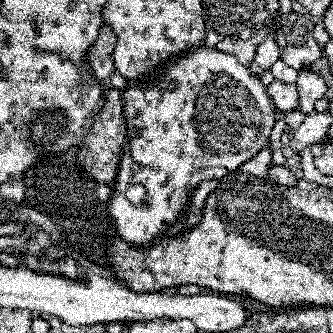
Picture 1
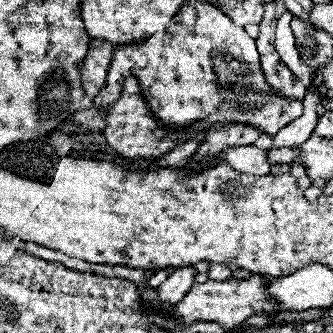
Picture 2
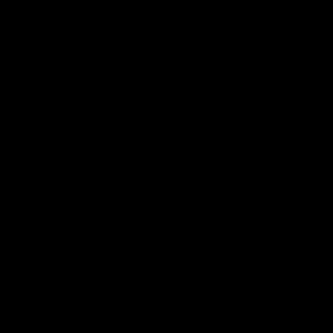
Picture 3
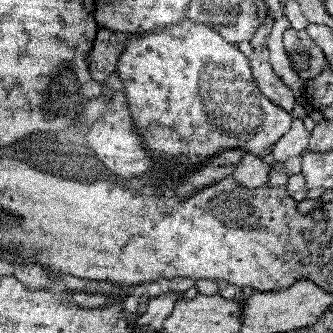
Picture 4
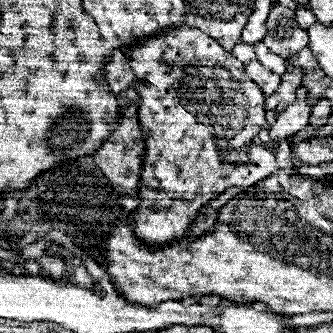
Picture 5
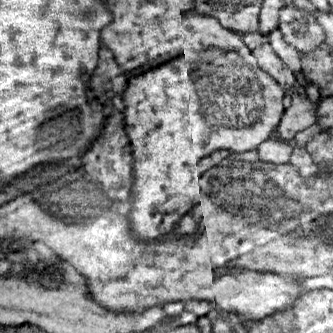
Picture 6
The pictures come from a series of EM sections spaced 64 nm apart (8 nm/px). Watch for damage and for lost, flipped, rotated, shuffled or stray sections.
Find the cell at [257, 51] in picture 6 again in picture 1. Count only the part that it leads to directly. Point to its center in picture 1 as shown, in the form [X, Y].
[285, 97]

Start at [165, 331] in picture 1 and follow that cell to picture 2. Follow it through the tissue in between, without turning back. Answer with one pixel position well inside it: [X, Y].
[230, 303]

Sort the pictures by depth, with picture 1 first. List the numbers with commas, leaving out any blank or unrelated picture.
1, 5, 6, 4, 2

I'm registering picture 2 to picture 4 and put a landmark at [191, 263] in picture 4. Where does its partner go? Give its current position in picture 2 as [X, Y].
[201, 249]

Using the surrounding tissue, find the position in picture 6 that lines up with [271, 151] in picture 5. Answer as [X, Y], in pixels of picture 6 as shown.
[285, 144]

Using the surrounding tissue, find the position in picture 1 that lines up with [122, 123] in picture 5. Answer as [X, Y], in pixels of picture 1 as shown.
[106, 110]

